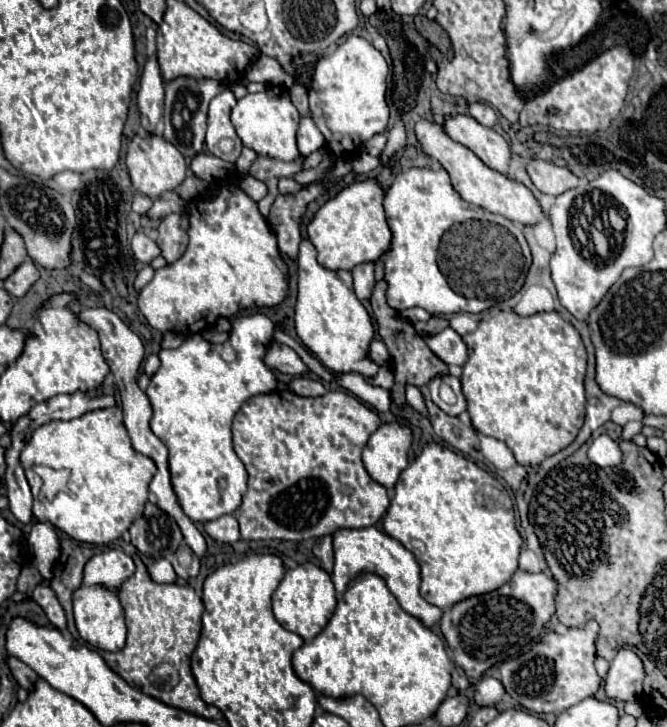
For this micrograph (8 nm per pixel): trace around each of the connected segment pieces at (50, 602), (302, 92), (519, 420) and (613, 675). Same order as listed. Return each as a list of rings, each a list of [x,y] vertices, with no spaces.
[[[38,584],[38,586],[34,588],[34,592],[32,592],[32,600],[38,602],[38,604],[44,608],[44,612],[46,612],[48,618],[50,618],[50,622],[52,622],[56,628],[60,628],[60,630],[66,628],[66,616],[64,616],[64,610],[62,610],[62,606],[58,604],[56,594],[54,594],[48,586]]]
[[[294,84],[294,86],[290,88],[290,98],[292,98],[294,106],[298,108],[298,112],[300,112],[302,116],[310,116],[310,110],[308,110],[308,90],[306,90],[304,86]]]
[[[498,312],[490,320],[482,320],[476,332],[466,334],[464,342],[468,346],[468,362],[460,380],[468,400],[468,414],[478,434],[502,440],[522,466],[538,466],[544,458],[560,452],[576,438],[584,424],[586,350],[570,322],[562,320],[558,312],[534,316]]]
[[[620,648],[614,660],[610,662],[610,670],[604,680],[608,698],[624,702],[640,698],[642,678],[644,678],[644,666],[638,654],[630,648]]]

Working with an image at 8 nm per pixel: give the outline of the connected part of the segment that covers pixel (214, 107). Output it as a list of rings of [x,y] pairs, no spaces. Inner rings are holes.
[[[225,88],[224,92],[220,92],[212,102],[210,102],[210,112],[208,112],[208,132],[206,132],[206,146],[208,150],[226,160],[226,162],[236,162],[240,152],[242,152],[242,142],[232,126],[230,113],[237,104],[237,99],[230,92],[230,88]],[[222,140],[232,140],[234,148],[230,152],[222,152],[220,144]]]

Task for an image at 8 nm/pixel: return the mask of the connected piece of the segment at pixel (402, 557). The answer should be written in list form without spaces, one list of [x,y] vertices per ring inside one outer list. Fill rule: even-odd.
[[[374,526],[358,528],[358,530],[346,530],[346,528],[336,530],[334,532],[334,570],[332,570],[332,582],[336,586],[336,592],[342,594],[346,590],[348,582],[364,572],[372,572],[372,574],[382,576],[388,582],[390,592],[396,596],[402,610],[406,610],[408,614],[418,618],[426,628],[432,628],[440,620],[442,610],[438,606],[428,604],[418,592],[420,566],[414,560],[410,550],[406,550],[398,540],[386,536],[384,532],[380,532]]]

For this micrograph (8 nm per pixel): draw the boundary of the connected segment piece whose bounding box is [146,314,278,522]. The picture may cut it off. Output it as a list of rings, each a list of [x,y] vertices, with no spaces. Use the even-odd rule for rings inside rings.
[[[248,314],[234,318],[230,338],[222,344],[210,346],[210,342],[200,334],[192,334],[178,348],[160,352],[160,368],[146,388],[146,396],[152,404],[150,428],[168,448],[168,468],[174,494],[184,514],[194,522],[210,522],[220,518],[222,514],[232,514],[246,494],[248,474],[242,460],[232,448],[230,428],[234,414],[248,398],[274,392],[278,386],[274,372],[262,360],[272,340],[272,332],[274,324],[270,322],[270,318],[266,318],[264,314]]]

